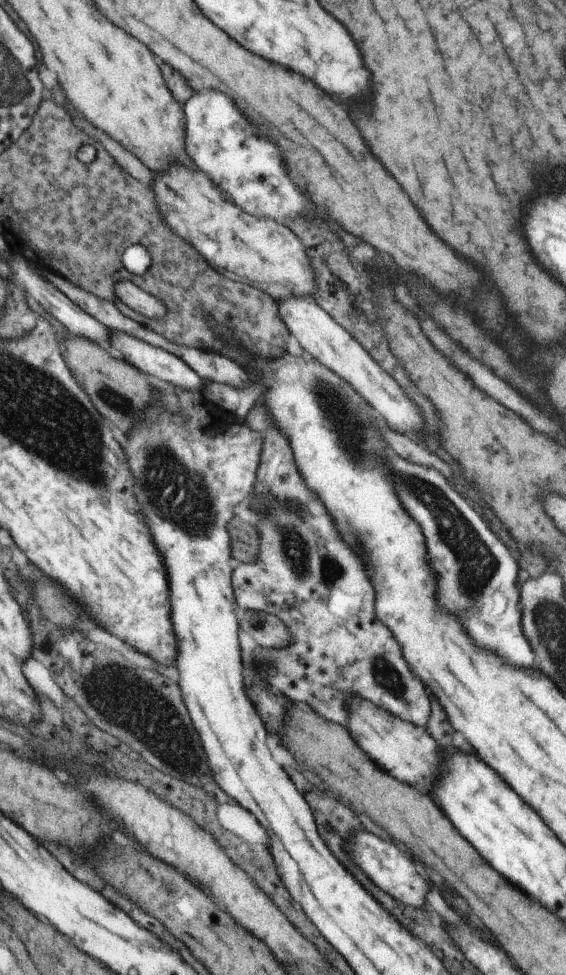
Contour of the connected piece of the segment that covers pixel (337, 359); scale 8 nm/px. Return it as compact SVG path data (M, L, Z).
M305 295L283 299L279 308L282 319L303 350L351 383L367 400L367 404L371 404L371 408L375 408L375 412L383 416L383 420L389 426L401 430L403 434L417 432L421 428L423 422L421 422L419 410L407 400L407 396L393 382L393 378L389 378L360 342L355 337L353 338L353 335L349 334L341 324L337 324L335 318L331 318L331 314L317 304L312 297Z

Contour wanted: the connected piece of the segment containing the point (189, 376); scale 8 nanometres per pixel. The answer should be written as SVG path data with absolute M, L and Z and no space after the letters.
M111 330L108 347L117 356L135 364L135 368L155 378L161 378L185 390L204 392L205 381L185 360L164 348L149 344L145 339L141 340L125 331Z

